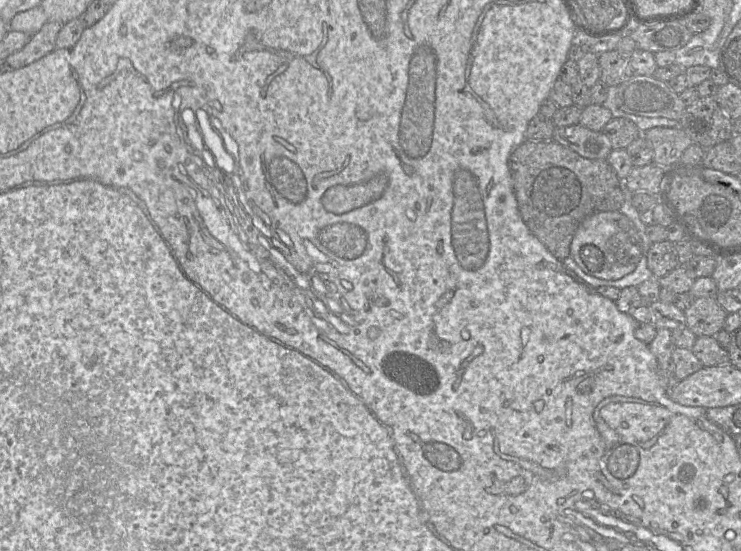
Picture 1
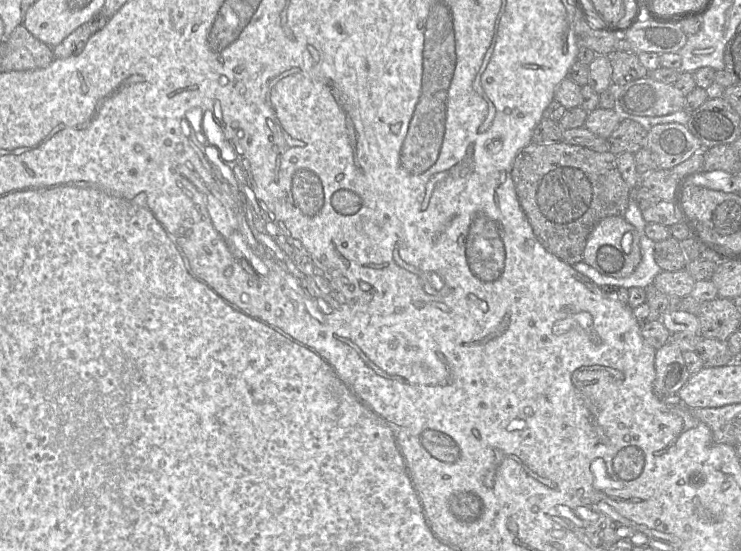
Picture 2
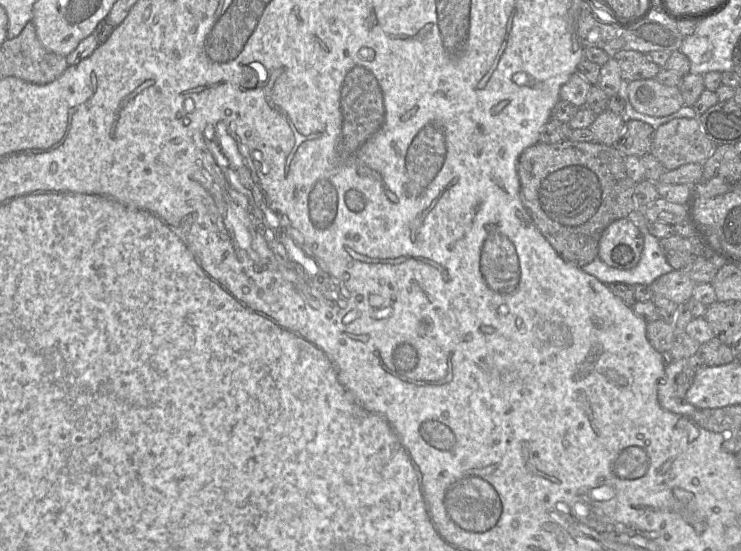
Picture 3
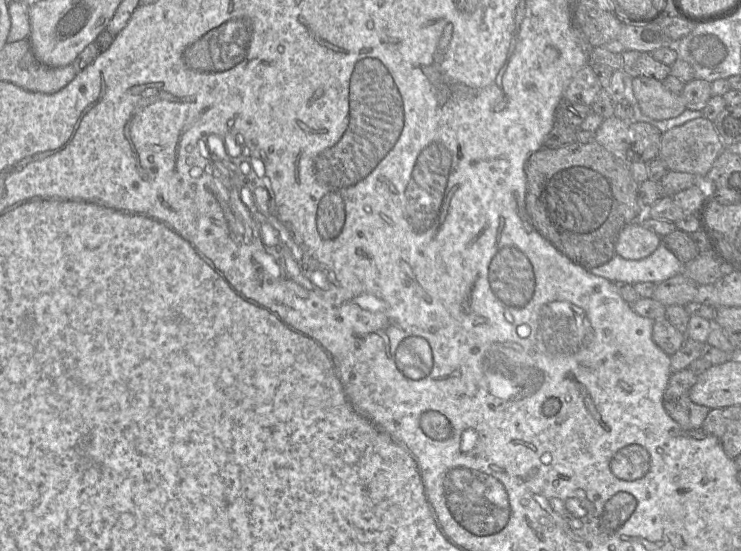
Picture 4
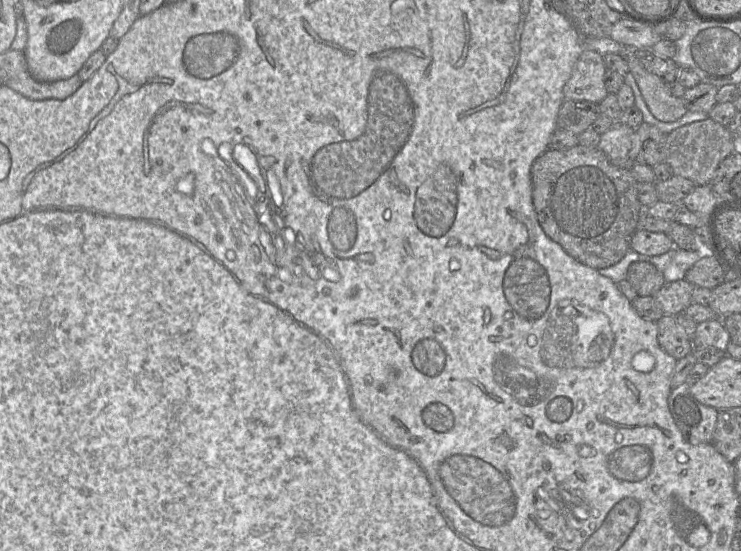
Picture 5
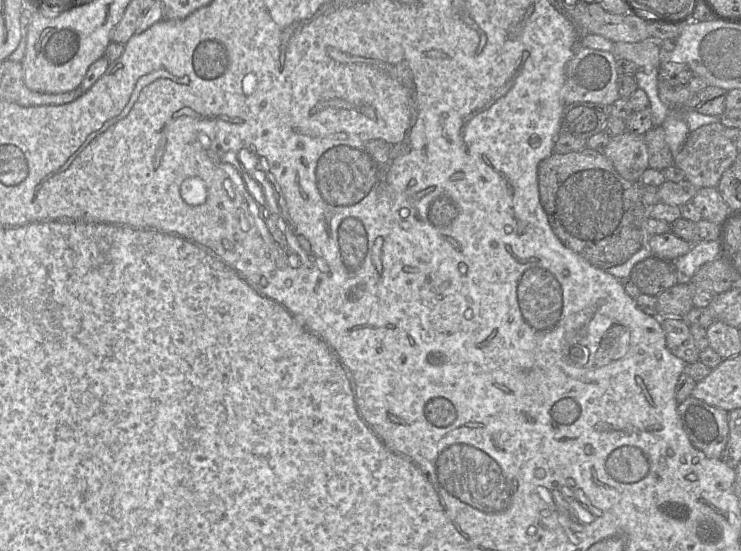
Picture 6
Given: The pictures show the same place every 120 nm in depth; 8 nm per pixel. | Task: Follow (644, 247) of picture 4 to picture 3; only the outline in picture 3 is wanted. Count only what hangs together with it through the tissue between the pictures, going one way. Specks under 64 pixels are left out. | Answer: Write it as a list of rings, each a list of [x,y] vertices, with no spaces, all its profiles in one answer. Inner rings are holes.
[[[622,218],[606,227],[599,241],[599,258],[620,270],[636,266],[643,251],[644,239],[638,227]]]

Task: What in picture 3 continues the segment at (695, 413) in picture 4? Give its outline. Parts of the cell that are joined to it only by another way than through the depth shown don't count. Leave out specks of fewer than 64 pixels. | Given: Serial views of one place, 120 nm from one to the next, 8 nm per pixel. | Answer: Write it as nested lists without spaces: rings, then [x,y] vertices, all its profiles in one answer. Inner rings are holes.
[[[667,360],[664,378],[658,386],[658,401],[665,410],[690,417],[697,408],[685,400],[685,395],[693,383],[696,371],[687,360]]]

